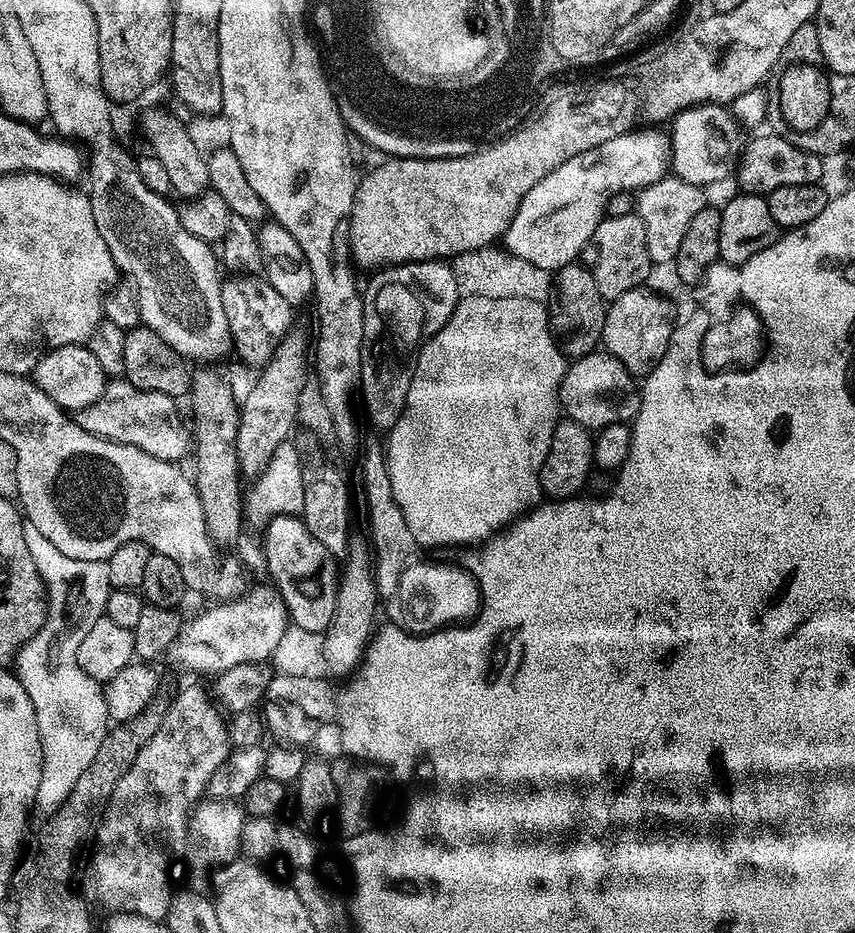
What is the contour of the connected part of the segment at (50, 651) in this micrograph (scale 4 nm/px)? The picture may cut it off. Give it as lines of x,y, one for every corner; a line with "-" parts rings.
25,523
24,533
26,534
27,548
34,558
34,566
38,566
38,574
42,574
44,585
48,591
48,617
44,623
44,630
40,635
30,640
14,661
22,686
26,690
26,694
30,694
30,702
34,702
34,714
38,718
38,734
42,738
42,782
38,782
38,794
36,801
32,804
31,815
35,819
37,816
37,821
43,822
52,817
54,810
58,810
58,806
62,806
62,802
66,802
70,790
74,790
74,782
78,782
78,778
82,778
82,770
86,770
86,766
90,766
90,762
94,762
94,754
98,754
98,746
102,746
105,736
110,731
108,703
104,700
101,681
90,678
90,674
82,671
76,661
76,651
78,646
82,646
82,637
76,632
54,634
54,632
58,632
56,628
58,628
58,618
60,618
60,610
62,610
62,602
64,602
64,590
66,590
68,580
76,578
78,602
92,602
92,608
99,616
103,617
105,615
103,606
98,600
92,600
88,594
109,596
114,589
110,582
110,570
105,561
70,558
67,554
62,554
62,550
58,550
58,546
54,546
54,542
50,542
50,538
42,538
38,526
33,524

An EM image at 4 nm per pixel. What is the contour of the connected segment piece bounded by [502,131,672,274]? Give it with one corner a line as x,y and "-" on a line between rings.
621,131
610,138
610,142
602,142
602,146
594,146
594,150
586,150
550,170
550,174
546,174
546,178
542,178
526,198
522,198
510,226
504,231
503,247
548,273
555,273
557,268
573,263
579,257
576,255
589,247
594,230
605,217
604,207
606,202
610,202
610,194
632,192
658,182
669,175
671,162
672,142
665,133
663,136
660,132

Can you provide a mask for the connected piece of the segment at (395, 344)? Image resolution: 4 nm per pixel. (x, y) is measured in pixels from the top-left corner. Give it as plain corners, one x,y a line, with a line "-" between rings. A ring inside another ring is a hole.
443,259
380,266
373,272
376,273
369,278
368,285
365,283
362,288
364,298
362,346
364,349
360,363
358,392
359,395
364,395
364,408
368,411
369,418
378,427
384,428
383,430
391,430
406,406
406,394
410,394
413,369
413,365
409,363
410,353
421,342
429,340
438,330
442,330
442,326
450,318
450,314
456,309
462,297
452,265

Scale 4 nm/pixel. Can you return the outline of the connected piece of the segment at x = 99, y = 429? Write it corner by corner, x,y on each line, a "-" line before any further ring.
112,378
104,385
102,398
86,408
79,409
74,419
86,434
106,438
126,446
138,446
154,458
180,462
184,455
189,455
193,447
192,433
189,425
180,417
177,397
138,390
130,381
123,378

